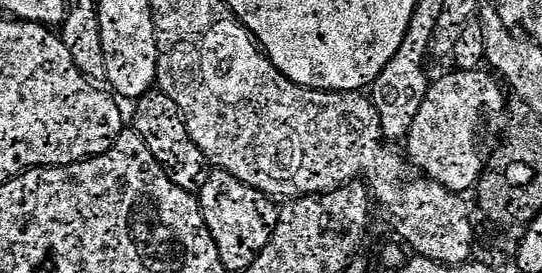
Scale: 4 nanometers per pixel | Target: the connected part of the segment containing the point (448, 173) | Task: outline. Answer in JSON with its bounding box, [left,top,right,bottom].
[404,71,506,195]

